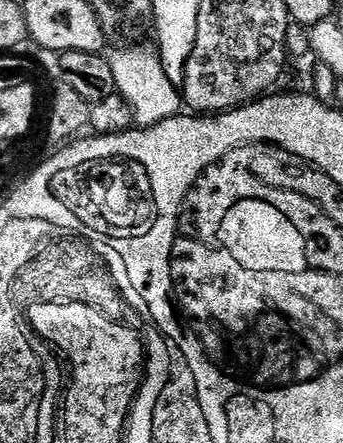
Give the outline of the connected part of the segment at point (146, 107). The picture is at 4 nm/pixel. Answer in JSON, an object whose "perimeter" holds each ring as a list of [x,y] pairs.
{"perimeter":[[[118,45],[114,52],[109,52],[110,68],[117,94],[122,95],[124,101],[134,110],[134,122],[139,128],[151,127],[160,121],[168,121],[176,118],[183,110],[184,96],[177,86],[168,81],[168,76],[164,73],[157,50],[153,46],[138,47],[142,45]]]}

